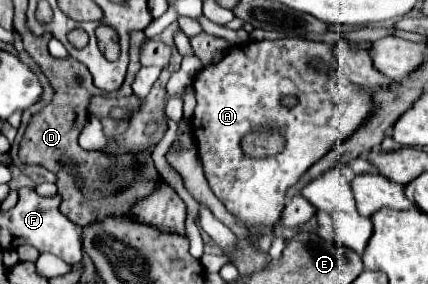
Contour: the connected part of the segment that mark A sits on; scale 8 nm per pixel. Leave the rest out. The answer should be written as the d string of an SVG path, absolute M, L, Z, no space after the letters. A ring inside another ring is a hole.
M283 38L283 40L263 40L263 42L249 42L245 46L235 46L217 64L209 64L197 74L193 82L197 106L191 118L193 134L197 140L197 152L209 188L225 204L225 208L239 220L239 224L245 224L251 230L257 226L275 230L281 210L285 206L285 196L289 186L293 186L305 174L305 170L309 170L313 162L325 156L339 140L349 138L373 110L369 94L351 84L343 74L339 74L339 78L335 80L331 74L333 70L337 70L333 44ZM313 56L319 56L329 66L315 68L311 64ZM285 96L295 96L297 104L291 108L283 106L281 100ZM253 130L281 134L285 140L283 150L275 156L265 156L265 158L245 156L241 140Z

